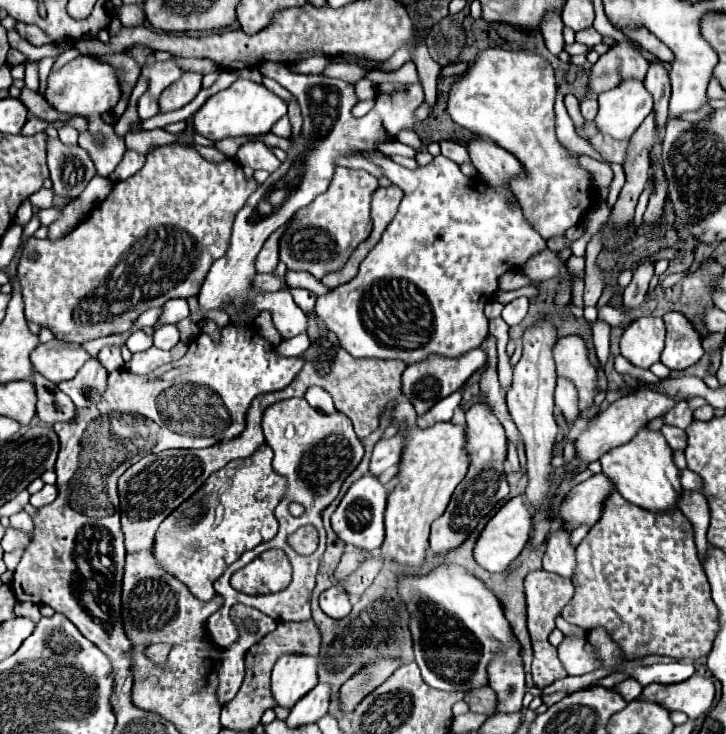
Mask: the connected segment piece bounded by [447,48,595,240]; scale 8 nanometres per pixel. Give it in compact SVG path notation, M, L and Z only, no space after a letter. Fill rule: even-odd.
M491 48L481 52L477 60L469 66L467 74L457 84L453 84L447 100L447 112L459 126L503 146L505 150L515 154L527 168L527 180L515 180L515 198L523 208L523 216L527 216L529 224L545 240L549 240L551 236L563 236L567 228L577 226L583 214L587 214L587 210L591 208L595 198L587 180L587 170L583 170L577 164L577 156L571 156L555 136L555 112L553 112L555 88L557 82L553 66L537 52Z

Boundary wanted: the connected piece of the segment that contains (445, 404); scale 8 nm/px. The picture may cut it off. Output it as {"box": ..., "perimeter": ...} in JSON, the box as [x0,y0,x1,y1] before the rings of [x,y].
{"box":[417,392,461,428],"perimeter":[[[453,392],[451,396],[439,400],[431,410],[427,410],[423,416],[417,418],[417,426],[419,428],[429,428],[437,422],[449,422],[455,408],[461,404],[461,392]]]}

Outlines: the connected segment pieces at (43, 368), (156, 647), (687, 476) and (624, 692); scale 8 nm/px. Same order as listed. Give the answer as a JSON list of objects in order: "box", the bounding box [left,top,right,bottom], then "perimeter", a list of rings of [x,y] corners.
[{"box":[31,338,91,384],"perimeter":[[[57,338],[39,344],[39,348],[35,348],[35,352],[31,354],[35,370],[55,384],[71,380],[89,358],[91,356],[79,344],[69,344]]]},{"box":[147,644,169,662],"perimeter":[[[153,644],[147,648],[147,656],[151,656],[155,662],[163,662],[168,657],[169,648],[167,644]]]},{"box":[681,470,703,492],"perimeter":[[[681,470],[681,484],[683,484],[683,488],[689,490],[689,492],[701,492],[703,480],[701,480],[701,476],[697,476],[697,474],[691,472],[691,470]]]},{"box":[615,680,643,702],"perimeter":[[[623,680],[621,684],[615,686],[615,690],[619,690],[619,694],[621,694],[627,702],[635,700],[635,698],[641,694],[641,690],[643,690],[643,686],[637,686],[637,684],[633,684],[633,682],[635,682],[635,680]]]}]

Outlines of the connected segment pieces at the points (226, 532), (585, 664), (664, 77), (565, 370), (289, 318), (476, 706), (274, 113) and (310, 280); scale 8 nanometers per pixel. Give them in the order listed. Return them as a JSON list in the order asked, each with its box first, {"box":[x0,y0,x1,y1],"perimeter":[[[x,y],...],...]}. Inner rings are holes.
[{"box":[153,444,287,600],"perimeter":[[[261,444],[251,456],[229,462],[161,522],[153,544],[155,558],[167,572],[183,580],[195,598],[211,600],[215,596],[213,582],[225,568],[237,562],[243,552],[277,534],[273,510],[285,496],[287,480],[273,470],[271,460],[273,450]],[[193,544],[197,550],[191,550]]]},{"box":[559,638,595,676],"perimeter":[[[565,638],[559,646],[559,658],[569,676],[583,676],[595,670],[595,660],[591,660],[591,648],[587,648],[587,638]]]},{"box":[645,60,671,124],"perimeter":[[[651,60],[649,62],[649,72],[645,76],[645,84],[647,90],[653,94],[655,100],[655,114],[659,116],[659,124],[667,122],[667,104],[669,104],[669,96],[671,96],[671,82],[669,82],[669,72],[663,66],[663,62],[659,60]]]},{"box":[553,336,597,410],"perimeter":[[[567,336],[559,338],[553,346],[553,358],[557,364],[557,376],[575,384],[579,394],[579,410],[585,410],[593,404],[597,388],[597,370],[587,358],[587,348],[583,338]]]},{"box":[189,62,423,340],"perimeter":[[[263,62],[259,64],[259,72],[263,76],[269,76],[277,80],[283,88],[287,88],[299,102],[301,114],[303,114],[303,128],[299,136],[291,136],[291,148],[287,150],[287,160],[261,184],[257,192],[251,194],[247,204],[239,210],[233,234],[231,234],[231,248],[227,250],[227,256],[215,260],[211,266],[201,292],[199,292],[199,312],[191,312],[189,316],[199,316],[199,322],[205,320],[205,314],[209,310],[227,310],[233,308],[231,324],[235,326],[247,326],[253,322],[253,316],[249,312],[271,312],[273,324],[279,330],[283,340],[289,340],[301,332],[307,330],[307,316],[305,312],[293,302],[291,294],[287,290],[279,292],[261,292],[255,290],[253,278],[255,278],[255,258],[259,250],[263,248],[263,242],[283,224],[287,224],[293,214],[307,204],[311,204],[319,194],[323,194],[335,174],[335,160],[341,156],[353,156],[359,154],[359,150],[373,148],[377,140],[385,142],[395,138],[395,134],[401,128],[413,128],[413,112],[423,104],[423,88],[421,84],[397,84],[391,82],[389,88],[377,88],[375,106],[373,110],[363,118],[353,118],[351,108],[357,104],[357,96],[353,90],[353,84],[327,78],[327,76],[315,76],[315,74],[297,74],[289,72],[289,68],[281,62]]]},{"box":[465,688,497,716],"perimeter":[[[481,688],[479,692],[471,692],[471,696],[465,696],[465,702],[469,704],[471,712],[493,716],[497,712],[497,694],[493,688]]]},{"box":[193,80,287,140],"perimeter":[[[235,80],[229,88],[213,94],[195,114],[193,128],[209,140],[237,138],[237,136],[261,136],[287,114],[287,102],[269,92],[263,84],[251,80]]]},{"box":[285,270,329,294],"perimeter":[[[287,270],[285,274],[287,286],[297,286],[297,288],[307,288],[313,294],[325,294],[329,292],[329,288],[325,288],[315,276],[311,276],[309,272],[295,272],[295,270]]]}]

